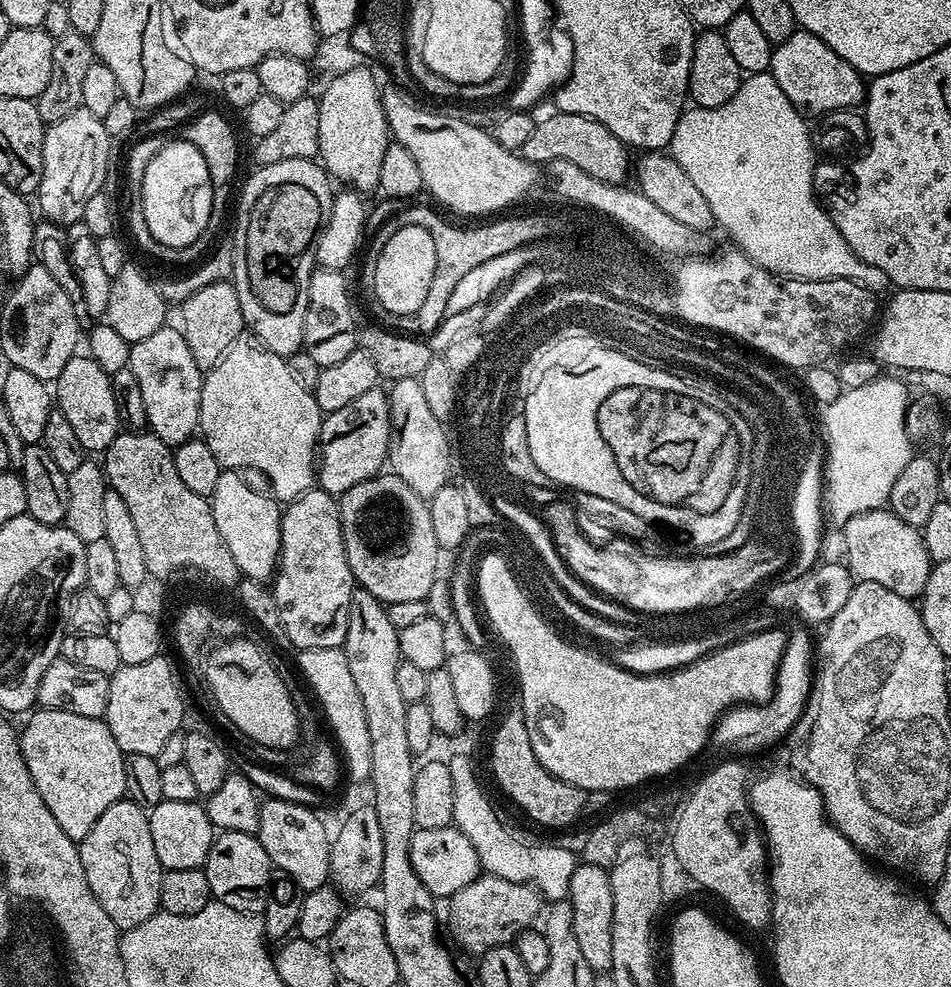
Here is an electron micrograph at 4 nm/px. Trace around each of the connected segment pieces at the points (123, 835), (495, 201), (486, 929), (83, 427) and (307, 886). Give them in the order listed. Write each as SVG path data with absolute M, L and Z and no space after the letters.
M123 798L105 810L84 840L79 841L78 851L82 858L82 870L86 870L86 882L90 882L90 890L94 890L94 898L102 902L102 910L114 918L117 928L127 930L146 922L160 908L160 887L164 872L158 862L158 854L154 854L154 838L150 838L150 822L148 812L134 801Z
M385 91L382 99L391 139L410 150L414 162L418 162L418 170L422 170L424 188L432 191L437 205L445 204L464 216L480 216L483 212L496 212L499 208L522 199L535 186L537 165L525 160L519 152L506 150L506 146L499 144L489 129L470 126L456 114L443 116L440 112L427 112L426 109L411 104L400 92Z
M481 874L453 896L447 897L446 904L453 938L466 951L482 954L499 944L511 945L520 933L529 931L535 925L532 924L535 920L537 923L542 912L542 893L527 882L519 884L506 878Z
M75 354L63 367L61 376L54 381L54 404L62 414L66 414L85 453L103 454L122 431L118 406L114 406L112 377L87 354Z
M275 798L265 799L260 805L260 821L255 833L260 837L262 850L266 850L273 869L292 879L301 893L323 888L330 880L330 832L324 829L323 822L312 812L313 809L307 804Z

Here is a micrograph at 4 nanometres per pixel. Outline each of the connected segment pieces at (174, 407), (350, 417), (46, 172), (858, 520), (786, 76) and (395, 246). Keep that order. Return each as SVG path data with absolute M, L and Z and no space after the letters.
M179 327L159 328L154 330L154 334L150 334L150 338L142 338L142 342L132 345L127 368L134 370L138 378L142 398L146 405L147 427L151 432L158 438L162 438L162 442L166 442L173 450L182 442L193 439L200 427L204 372L198 366L198 362L194 362L194 354L190 354L190 346L186 346L186 338L180 333Z
M377 386L366 390L366 394L354 398L342 410L334 410L323 417L320 425L320 442L318 445L318 484L331 496L339 498L350 486L358 486L358 482L366 482L366 478L374 478L385 471L388 464L388 447L392 441L392 423L390 422L390 406L388 393Z
M83 106L77 108L75 112L66 114L66 118L45 127L42 146L42 182L38 193L40 199L38 212L45 221L52 221L53 224L61 226L79 224L83 221L86 202L90 202L90 198L94 198L94 194L105 187L104 179L108 176L108 155L112 152L112 144L114 144L113 137L106 134L103 119L90 114Z
M875 508L872 512L851 516L842 525L842 532L844 532L844 552L848 555L846 564L857 581L878 582L879 585L886 586L887 590L907 598L919 598L924 595L924 587L930 578L934 562L928 556L921 529L902 522L902 518L895 516L891 510Z
M798 30L790 34L786 42L775 45L770 71L774 82L782 86L782 94L786 94L792 105L809 117L819 118L826 112L837 112L843 108L852 110L863 105L866 95L865 77L854 66L850 66L850 62L834 54L834 50L830 50L822 38L809 32Z
M402 226L402 230L397 230L395 234L390 234L388 240L379 245L380 253L376 256L376 265L372 268L372 288L376 291L376 300L385 308L392 312L393 317L414 314L422 302L426 302L426 290L430 290L430 282L434 279L434 266L436 265L436 247L434 238L430 238L430 230L422 226Z

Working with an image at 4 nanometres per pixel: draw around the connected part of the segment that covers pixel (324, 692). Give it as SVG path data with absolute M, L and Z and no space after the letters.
M306 648L299 653L300 672L308 679L311 695L320 699L328 724L332 727L335 743L342 753L346 772L356 780L368 780L370 774L370 730L366 730L366 710L362 710L362 698L354 678L350 678L350 666L346 666L343 648Z

